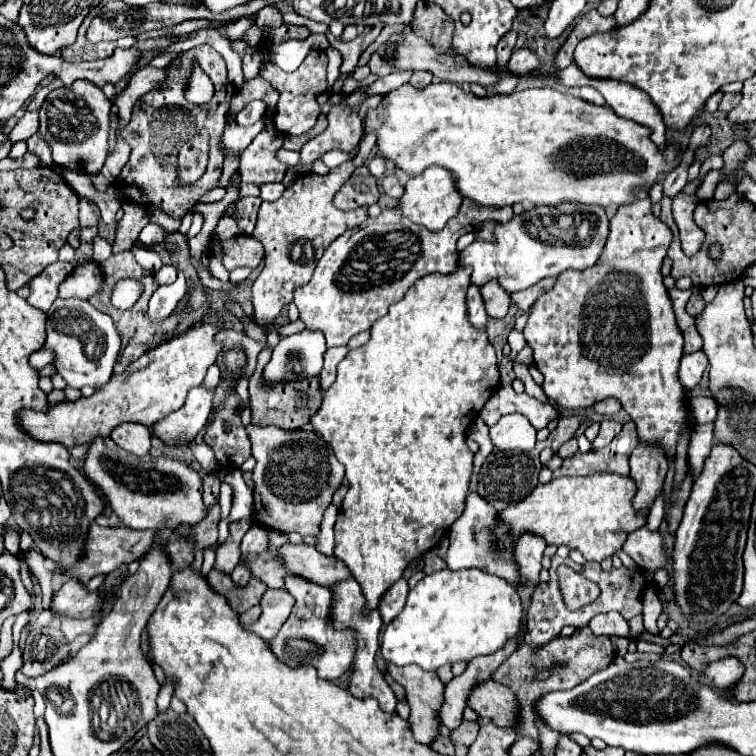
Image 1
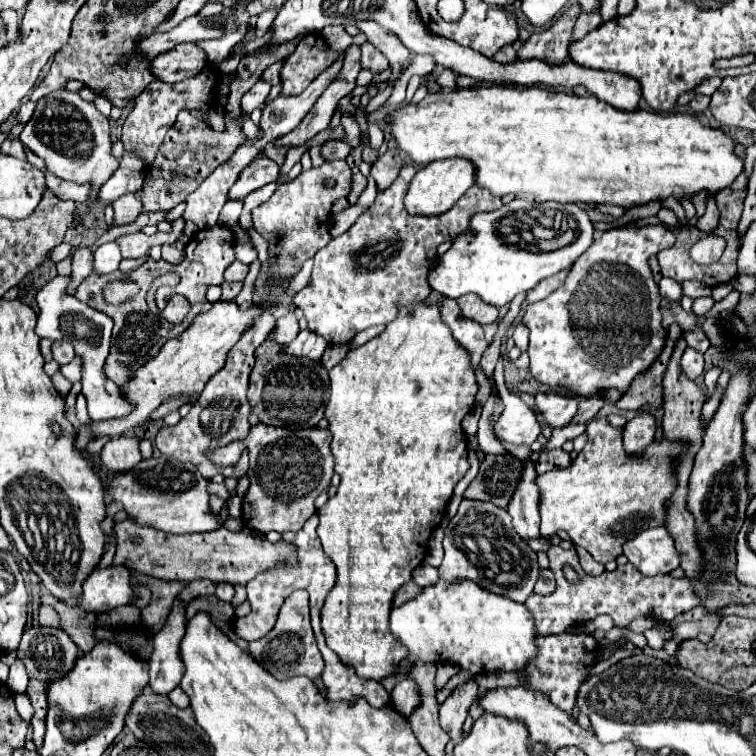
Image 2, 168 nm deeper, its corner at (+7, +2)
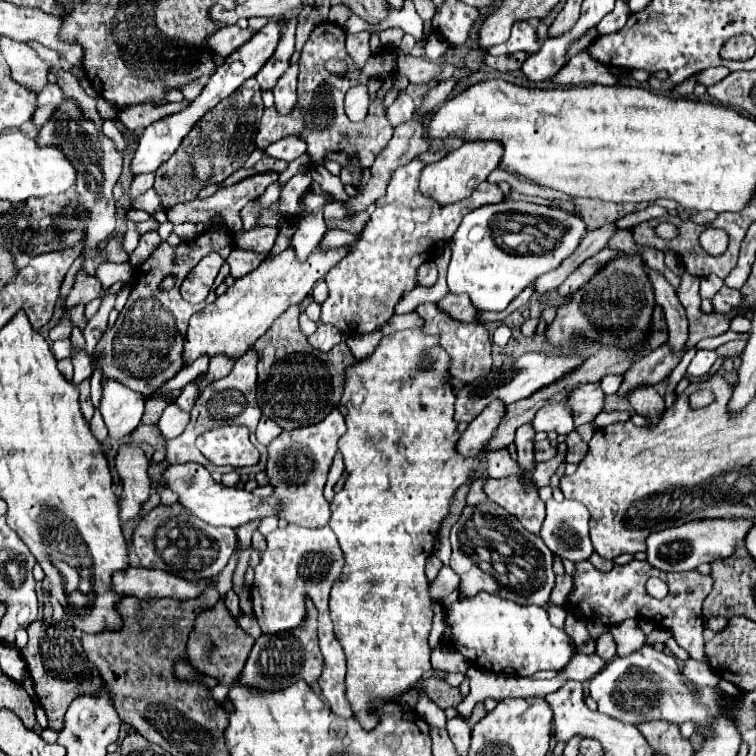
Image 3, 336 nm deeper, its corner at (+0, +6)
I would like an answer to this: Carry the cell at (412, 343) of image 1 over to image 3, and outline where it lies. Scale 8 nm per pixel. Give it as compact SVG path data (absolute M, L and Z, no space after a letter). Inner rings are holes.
M405 329L405 331L397 331L391 333L387 337L381 339L379 347L375 349L375 353L367 359L367 361L359 361L355 367L347 369L347 383L345 383L345 393L341 397L341 405L347 407L349 415L347 415L347 431L343 433L343 437L339 439L339 451L345 457L345 469L347 469L347 481L343 485L343 489L339 493L335 493L333 501L331 501L331 523L329 527L335 531L339 545L343 549L345 555L345 567L343 567L343 575L339 577L339 581L333 585L331 589L331 599L329 599L329 607L331 607L331 619L335 625L335 637L337 641L343 645L343 651L347 655L347 675L345 675L345 697L355 713L355 719L361 723L363 729L371 729L379 723L379 715L377 715L377 701L393 701L397 695L409 691L411 687L415 687L415 683L423 677L425 671L431 669L431 647L429 647L429 633L431 633L431 617L433 617L433 599L431 595L427 595L427 577L425 577L425 561L427 557L433 553L433 543L439 531L441 521L445 519L445 515L449 513L449 499L453 497L453 493L457 491L457 487L461 487L469 477L471 471L475 469L487 469L489 477L509 477L509 475L521 475L521 467L517 461L511 459L507 449L501 451L491 451L489 455L477 455L475 459L465 459L455 451L455 441L459 439L457 433L457 423L453 419L453 403L455 403L455 395L451 385L447 385L447 365L449 365L449 355L439 347L439 339L435 335L427 335L423 329ZM427 351L431 353L431 365L427 369L417 369L419 367L419 357L421 353Z

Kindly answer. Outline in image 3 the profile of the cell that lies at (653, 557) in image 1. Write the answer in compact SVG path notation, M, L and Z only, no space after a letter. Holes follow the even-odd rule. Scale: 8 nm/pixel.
M699 519L675 525L647 537L647 561L661 571L691 571L701 563L727 559L735 553L737 545L745 541L747 531L755 525L751 519Z

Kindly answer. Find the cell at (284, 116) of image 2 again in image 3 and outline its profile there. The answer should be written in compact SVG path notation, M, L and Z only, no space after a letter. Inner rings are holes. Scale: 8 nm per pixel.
M292 63L285 71L285 75L281 75L281 79L277 81L277 85L273 87L273 95L275 95L275 107L281 115L289 115L297 103L297 77L299 73L299 64Z

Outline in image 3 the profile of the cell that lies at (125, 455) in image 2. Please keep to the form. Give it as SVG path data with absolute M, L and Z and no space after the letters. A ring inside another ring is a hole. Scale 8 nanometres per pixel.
M125 445L115 457L117 473L123 481L123 491L119 495L119 519L123 525L141 517L143 503L147 503L151 493L151 483L147 477L147 457L141 449Z

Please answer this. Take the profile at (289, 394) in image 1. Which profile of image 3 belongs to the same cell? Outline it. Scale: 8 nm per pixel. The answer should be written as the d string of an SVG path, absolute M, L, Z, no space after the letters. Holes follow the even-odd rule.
M289 307L265 335L261 335L251 349L259 355L259 387L257 403L265 417L279 423L283 429L307 427L323 421L341 401L345 387L345 369L355 365L357 359L347 347L339 343L329 353L315 351L307 343L307 335L299 327L299 307Z

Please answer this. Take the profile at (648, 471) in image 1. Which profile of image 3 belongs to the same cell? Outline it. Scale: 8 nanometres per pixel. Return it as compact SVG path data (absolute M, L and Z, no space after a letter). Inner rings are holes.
M651 385L635 387L633 391L627 393L627 399L629 399L631 407L635 409L635 413L649 417L651 427L655 427L659 423L659 417L665 411L665 403L663 403L663 397Z

